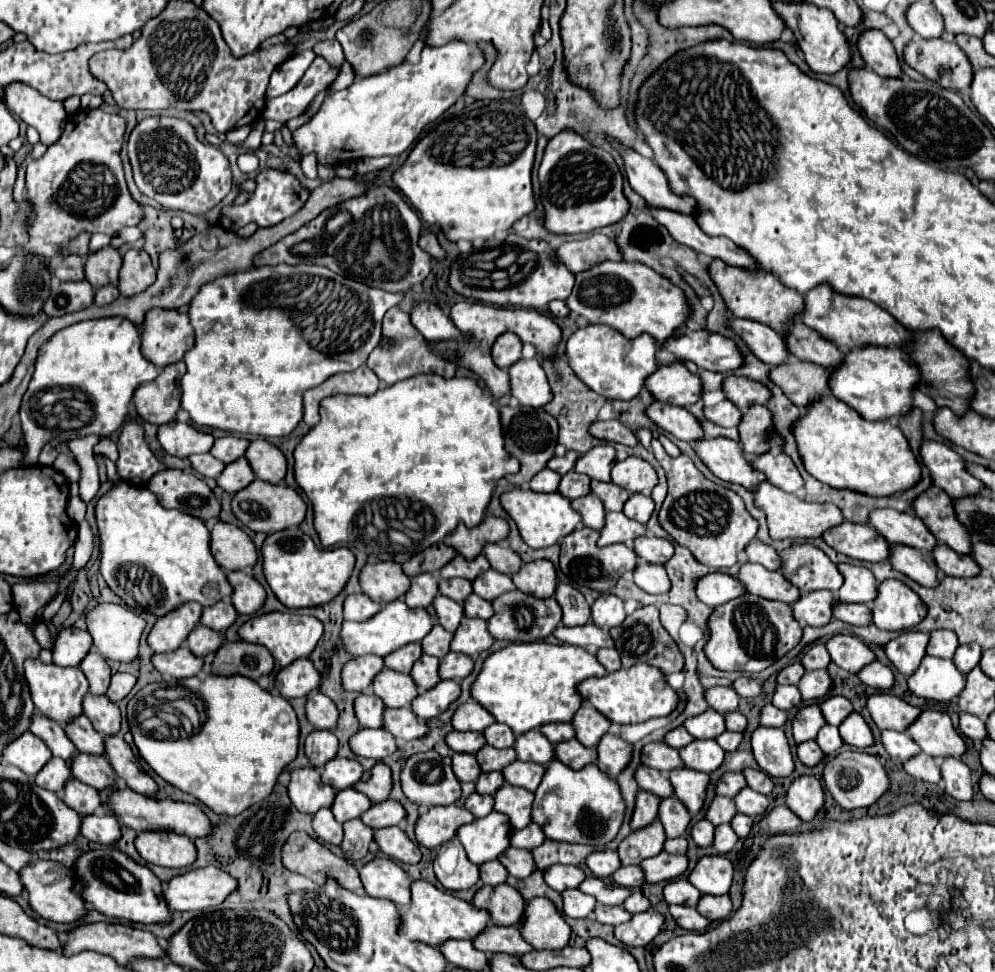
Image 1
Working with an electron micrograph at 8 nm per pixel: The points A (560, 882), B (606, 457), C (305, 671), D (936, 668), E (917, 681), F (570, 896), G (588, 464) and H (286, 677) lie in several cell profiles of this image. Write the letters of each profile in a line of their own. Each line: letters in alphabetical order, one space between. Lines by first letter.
A
B G
C H
D E
F

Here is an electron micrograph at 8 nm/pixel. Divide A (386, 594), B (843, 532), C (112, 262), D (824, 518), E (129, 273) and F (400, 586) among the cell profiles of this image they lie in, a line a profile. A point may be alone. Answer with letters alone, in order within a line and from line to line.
A F
B
C
D
E

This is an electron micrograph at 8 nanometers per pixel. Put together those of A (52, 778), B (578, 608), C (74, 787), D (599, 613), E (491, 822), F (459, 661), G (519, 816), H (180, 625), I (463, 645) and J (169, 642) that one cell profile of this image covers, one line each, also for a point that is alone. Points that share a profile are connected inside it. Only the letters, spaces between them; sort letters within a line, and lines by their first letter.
A
B
C
D
E
F
G
H J
I

